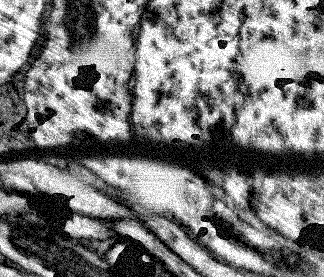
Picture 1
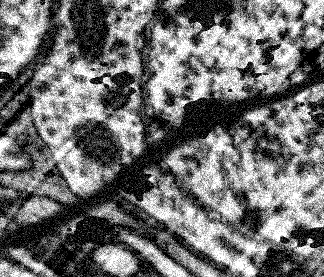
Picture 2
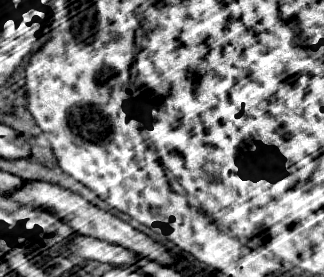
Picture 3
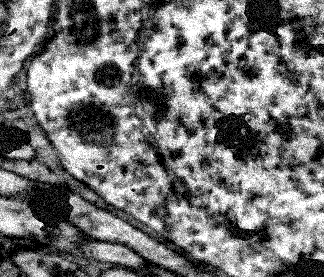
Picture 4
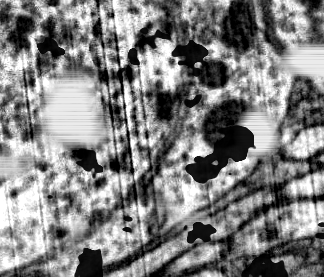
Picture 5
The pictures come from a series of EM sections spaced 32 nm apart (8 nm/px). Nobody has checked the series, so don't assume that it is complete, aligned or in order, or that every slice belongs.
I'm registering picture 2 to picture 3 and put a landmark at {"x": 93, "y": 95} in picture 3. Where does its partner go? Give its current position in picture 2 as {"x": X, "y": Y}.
{"x": 103, "y": 115}

